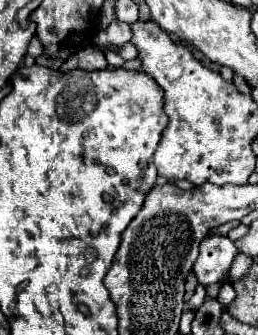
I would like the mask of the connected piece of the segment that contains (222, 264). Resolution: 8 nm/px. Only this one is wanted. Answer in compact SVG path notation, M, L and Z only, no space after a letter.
M212 234L204 238L204 242L200 244L200 256L192 268L198 284L210 286L214 282L220 282L228 274L236 254L238 250L228 236Z

